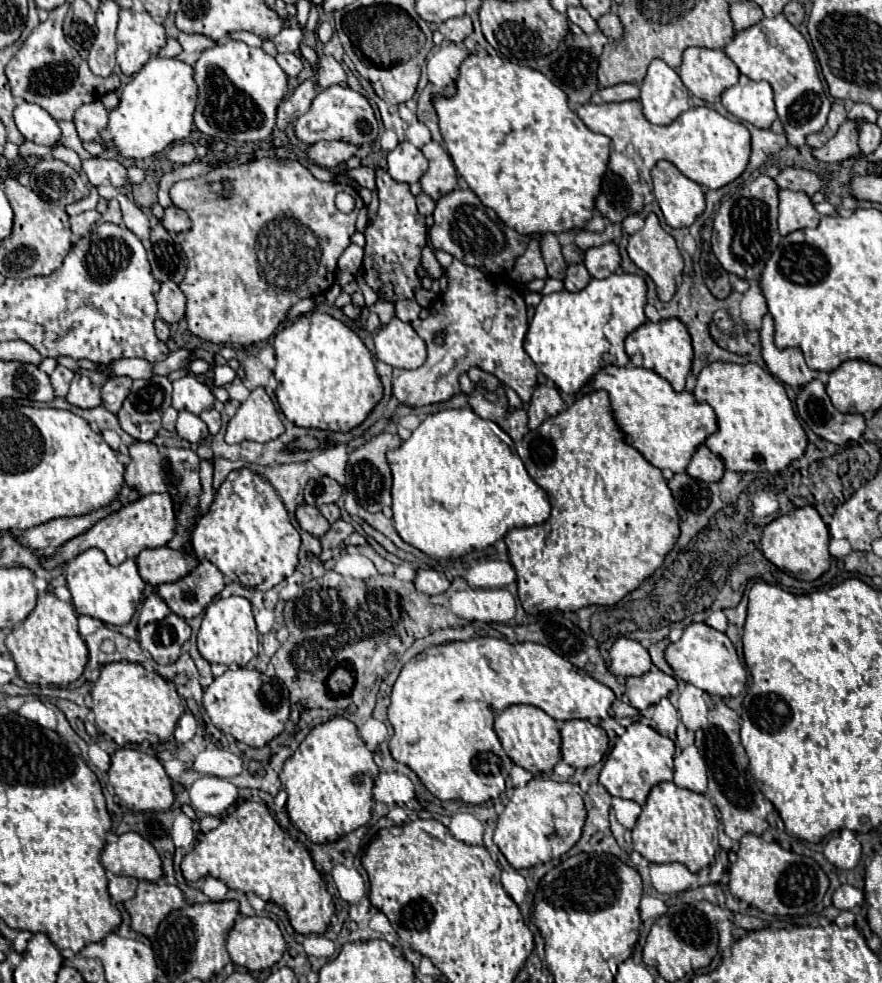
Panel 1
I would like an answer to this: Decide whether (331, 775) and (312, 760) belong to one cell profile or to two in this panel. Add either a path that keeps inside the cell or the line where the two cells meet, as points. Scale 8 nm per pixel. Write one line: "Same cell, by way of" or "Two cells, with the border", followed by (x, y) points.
Same cell, by way of (321, 770)

